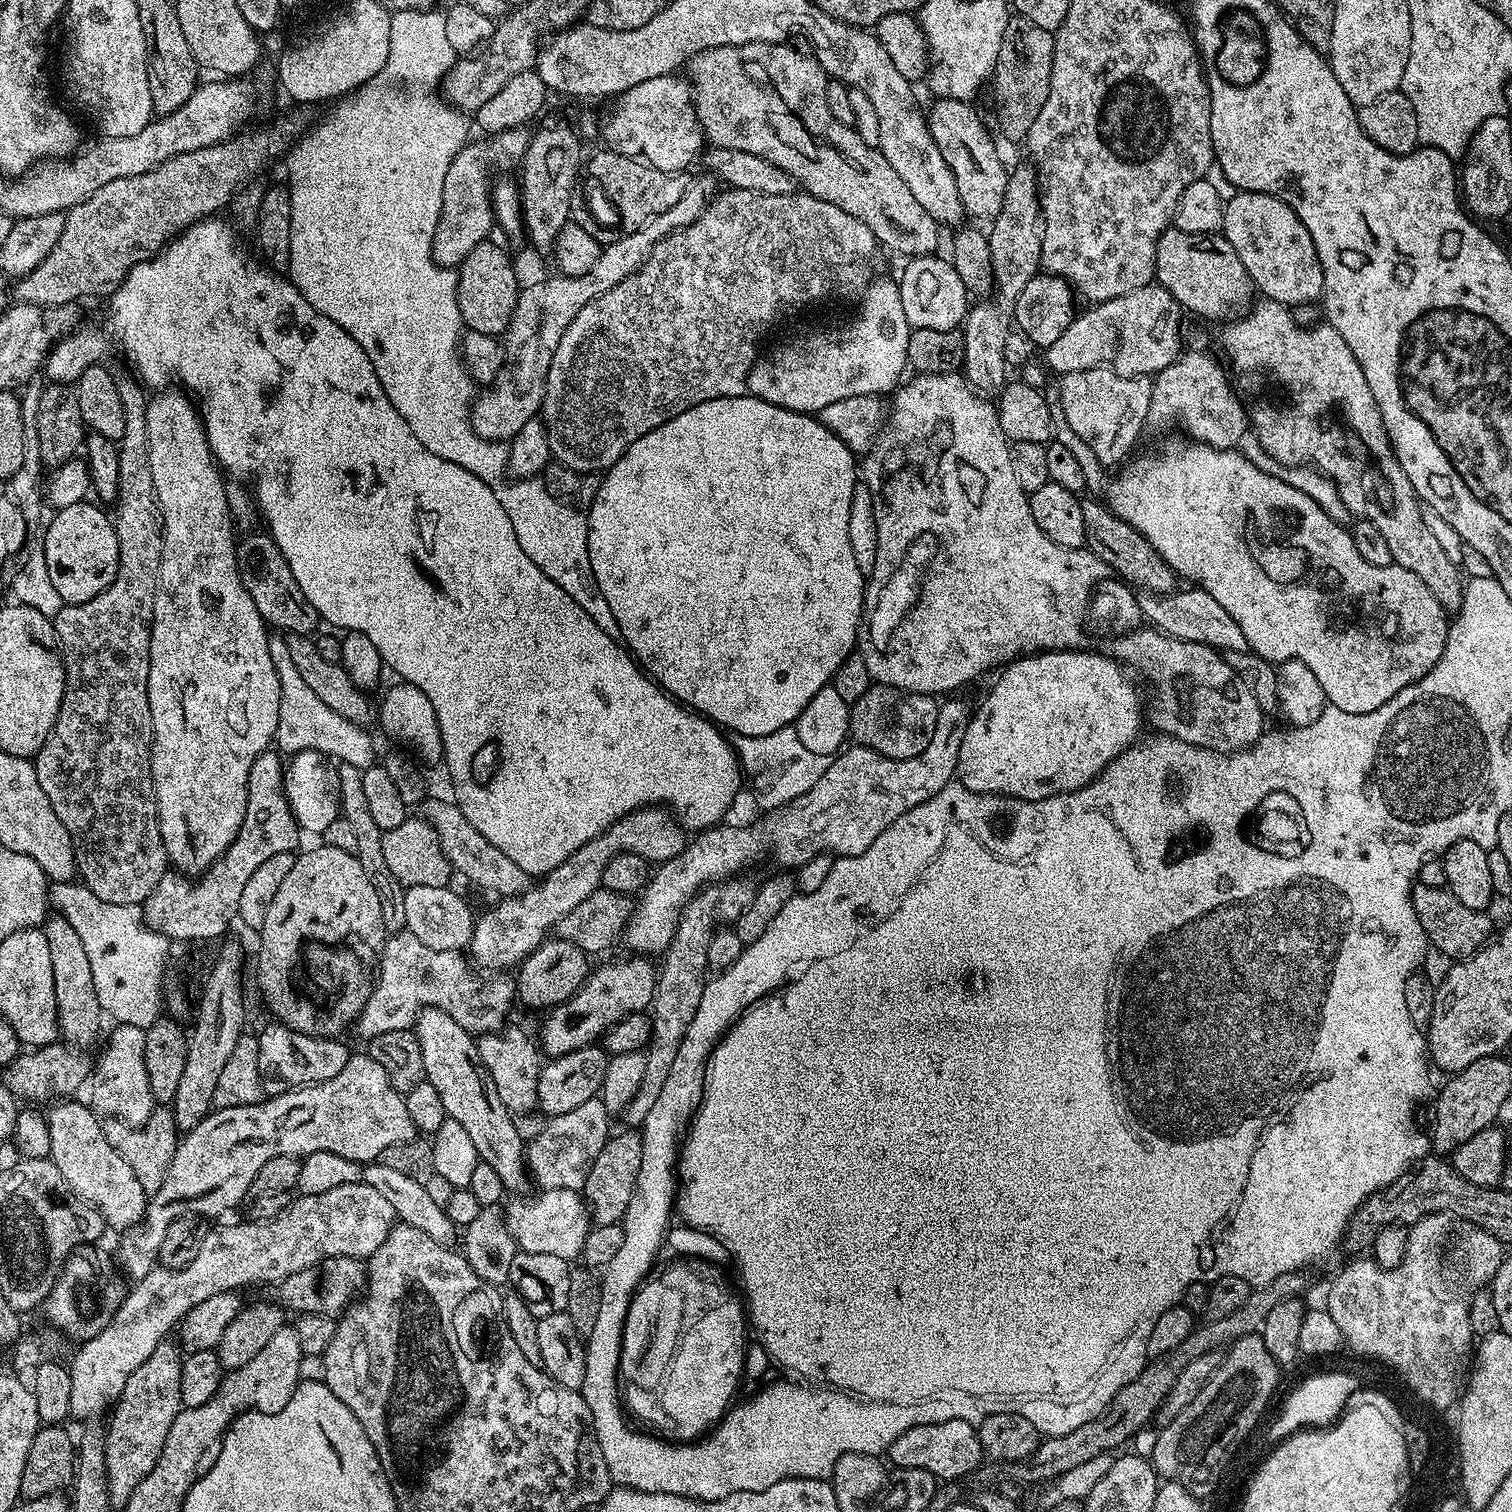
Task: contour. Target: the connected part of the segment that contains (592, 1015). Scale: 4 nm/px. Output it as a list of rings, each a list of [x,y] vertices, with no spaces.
[[[640,954],[629,955],[629,960],[616,960],[593,971],[587,981],[566,1002],[551,1009],[544,1020],[544,1029],[538,1035],[538,1044],[545,1057],[570,1054],[579,1048],[595,1045],[608,1029],[622,1018],[645,1011],[656,992],[657,969],[651,959]]]

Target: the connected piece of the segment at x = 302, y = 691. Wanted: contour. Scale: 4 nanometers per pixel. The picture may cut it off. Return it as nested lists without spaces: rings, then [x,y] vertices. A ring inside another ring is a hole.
[[[276,634],[268,641],[270,659],[274,661],[274,670],[278,670],[280,701],[278,702],[278,730],[275,747],[284,754],[295,754],[302,751],[318,751],[324,757],[341,764],[349,763],[361,770],[373,767],[376,748],[368,737],[368,728],[342,718],[336,714],[306,686],[302,674],[298,674],[294,661],[290,659],[290,646],[283,635]]]

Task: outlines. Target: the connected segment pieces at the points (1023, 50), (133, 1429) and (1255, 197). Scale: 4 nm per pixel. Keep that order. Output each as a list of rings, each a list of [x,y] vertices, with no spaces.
[[[1013,15],[1006,26],[1006,34],[1002,34],[1002,46],[998,50],[996,71],[990,77],[990,85],[996,90],[996,124],[1000,132],[1008,140],[1027,141],[1030,126],[1034,126],[1034,118],[1046,106],[1046,98],[1050,94],[1050,70],[1054,62],[1053,33],[1042,30],[1042,26],[1034,26],[1025,16]]]
[[[165,1342],[126,1378],[122,1394],[111,1409],[112,1421],[106,1427],[106,1472],[108,1474],[108,1493],[113,1509],[123,1509],[124,1504],[134,1494],[134,1490],[162,1454],[166,1434],[174,1426],[182,1407],[180,1391],[185,1391],[186,1381],[182,1378],[182,1352],[175,1343]]]
[[[1237,191],[1236,196],[1227,197],[1224,206],[1224,222],[1222,234],[1234,246],[1242,266],[1246,266],[1246,274],[1261,297],[1273,300],[1285,306],[1292,304],[1308,304],[1311,300],[1319,301],[1324,294],[1322,278],[1322,262],[1318,262],[1318,250],[1314,250],[1314,238],[1310,238],[1310,230],[1302,226],[1298,214],[1286,202],[1276,196],[1261,192]]]

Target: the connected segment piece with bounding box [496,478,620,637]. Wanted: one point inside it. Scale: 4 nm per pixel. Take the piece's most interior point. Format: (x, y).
(554, 533)

